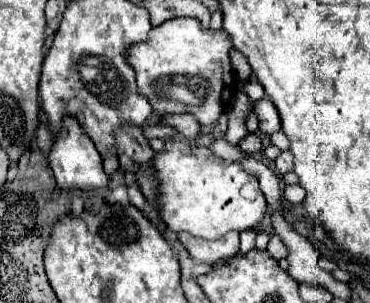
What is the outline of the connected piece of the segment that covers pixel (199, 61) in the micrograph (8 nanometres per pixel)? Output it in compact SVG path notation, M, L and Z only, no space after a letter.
M193 17L169 19L161 27L153 27L147 43L129 49L129 63L137 73L139 91L151 101L161 115L189 113L201 125L213 125L233 97L235 75L231 69L231 41L223 29L201 29L201 21Z

